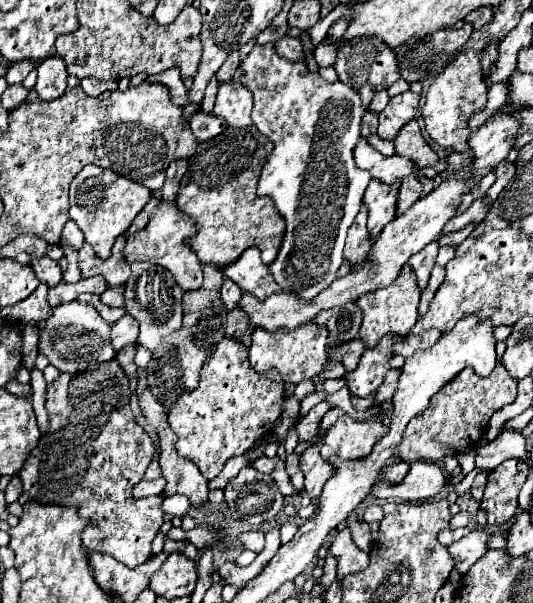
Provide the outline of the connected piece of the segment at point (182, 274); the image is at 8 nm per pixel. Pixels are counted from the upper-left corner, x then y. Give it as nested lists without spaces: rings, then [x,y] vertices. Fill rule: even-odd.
[[[163,200],[159,202],[157,210],[151,214],[149,224],[135,234],[129,236],[125,246],[125,260],[127,262],[143,262],[149,260],[153,264],[159,264],[167,268],[175,282],[183,290],[197,290],[203,284],[203,274],[201,274],[201,262],[197,254],[191,250],[191,246],[186,240],[197,234],[195,221],[177,210],[175,204],[167,206]]]

